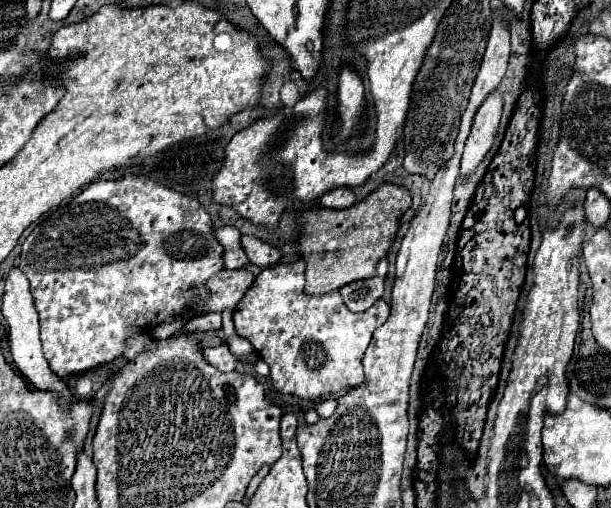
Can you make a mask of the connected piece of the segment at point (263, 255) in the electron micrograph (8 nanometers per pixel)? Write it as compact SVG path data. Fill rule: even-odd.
M241 235L241 245L243 245L243 251L249 257L249 261L261 269L275 265L281 257L273 245L263 243L261 239L257 239L253 235Z

